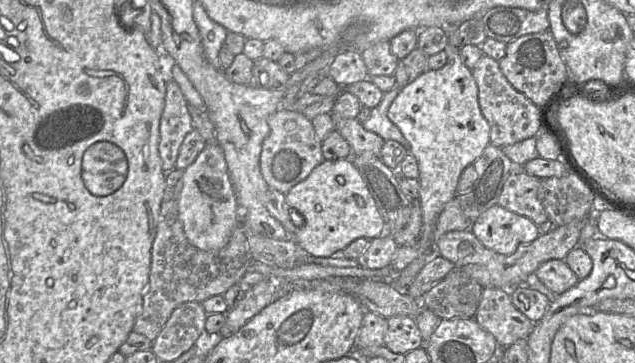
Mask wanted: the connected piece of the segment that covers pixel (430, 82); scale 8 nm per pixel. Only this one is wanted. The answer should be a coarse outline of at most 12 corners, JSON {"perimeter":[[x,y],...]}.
{"perimeter":[[442,26],[446,64],[399,90],[387,116],[418,162],[423,254],[463,170],[490,143],[478,86]]}

